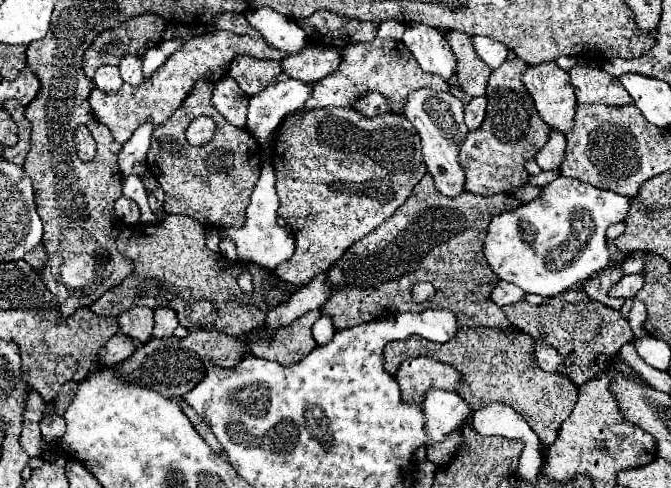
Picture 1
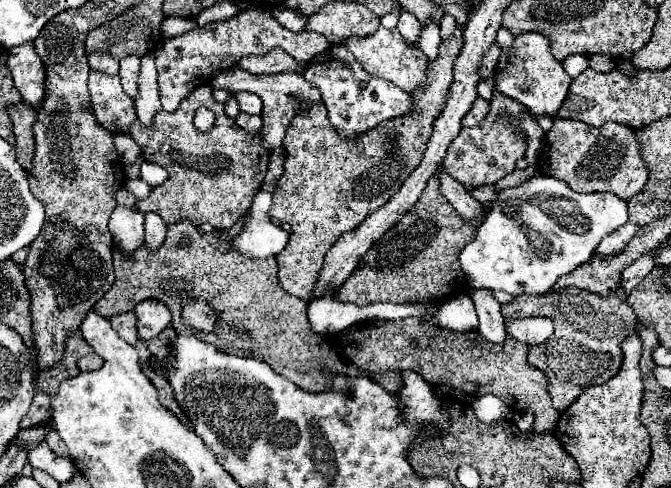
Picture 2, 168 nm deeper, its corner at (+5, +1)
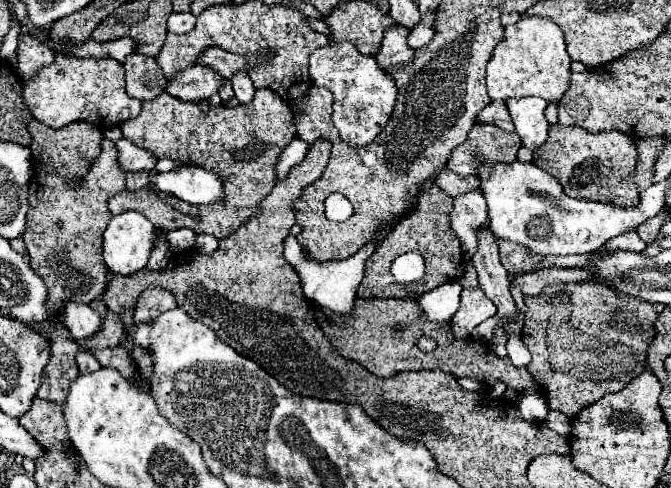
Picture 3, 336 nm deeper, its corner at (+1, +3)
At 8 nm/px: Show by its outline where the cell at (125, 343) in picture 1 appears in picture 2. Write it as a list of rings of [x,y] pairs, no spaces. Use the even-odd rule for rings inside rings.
[[[96,353],[78,359],[78,369],[80,369],[80,371],[96,371],[96,369],[100,369],[100,367],[102,367],[102,359],[100,359]]]

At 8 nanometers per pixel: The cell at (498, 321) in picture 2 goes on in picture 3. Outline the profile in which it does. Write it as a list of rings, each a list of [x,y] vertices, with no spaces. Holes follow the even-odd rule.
[[[508,337],[508,357],[510,357],[510,361],[514,363],[514,365],[518,365],[518,367],[526,367],[526,361],[530,359],[530,353],[528,353],[528,349],[524,347],[524,343],[522,343],[522,339],[520,337]]]

